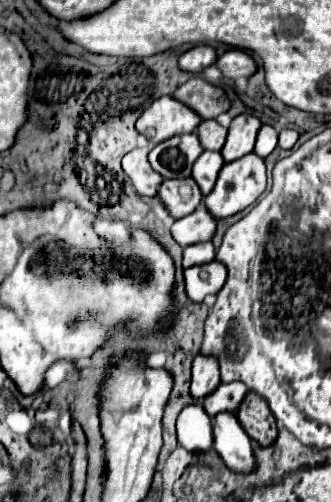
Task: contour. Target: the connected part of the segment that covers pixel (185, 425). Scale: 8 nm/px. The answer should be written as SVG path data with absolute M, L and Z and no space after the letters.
M190 404L180 412L176 422L176 438L178 444L192 454L208 452L212 448L212 422L200 404Z

